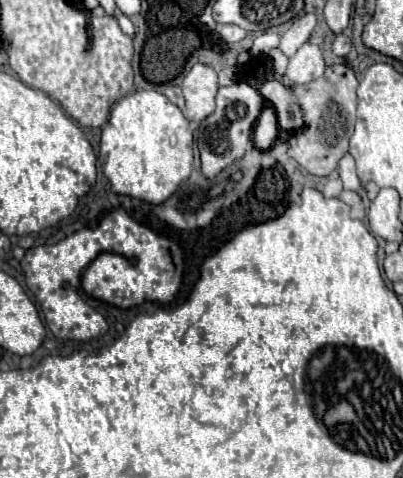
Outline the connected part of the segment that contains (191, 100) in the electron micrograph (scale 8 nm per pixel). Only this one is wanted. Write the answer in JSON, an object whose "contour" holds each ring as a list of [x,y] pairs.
{"contour":[[[193,65],[187,73],[183,85],[183,97],[187,103],[187,119],[193,123],[203,121],[215,109],[217,95],[217,73],[209,65]]]}

